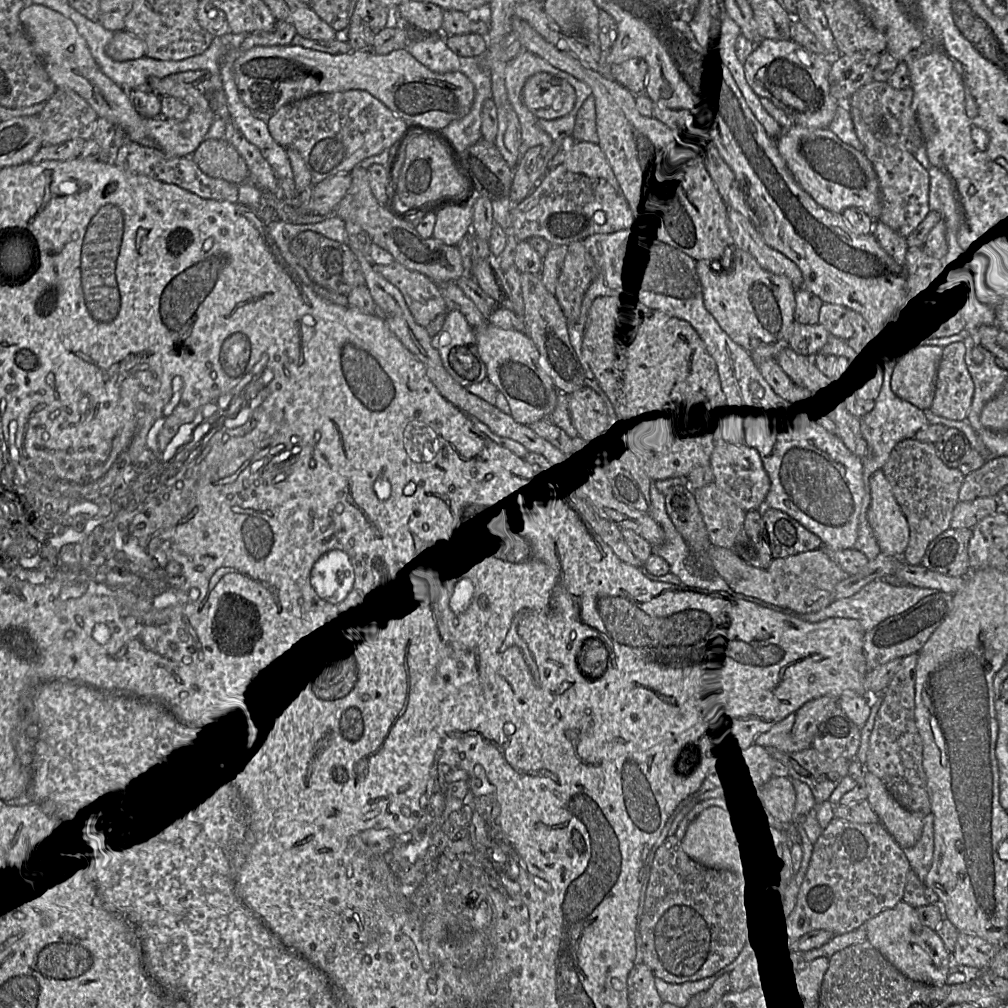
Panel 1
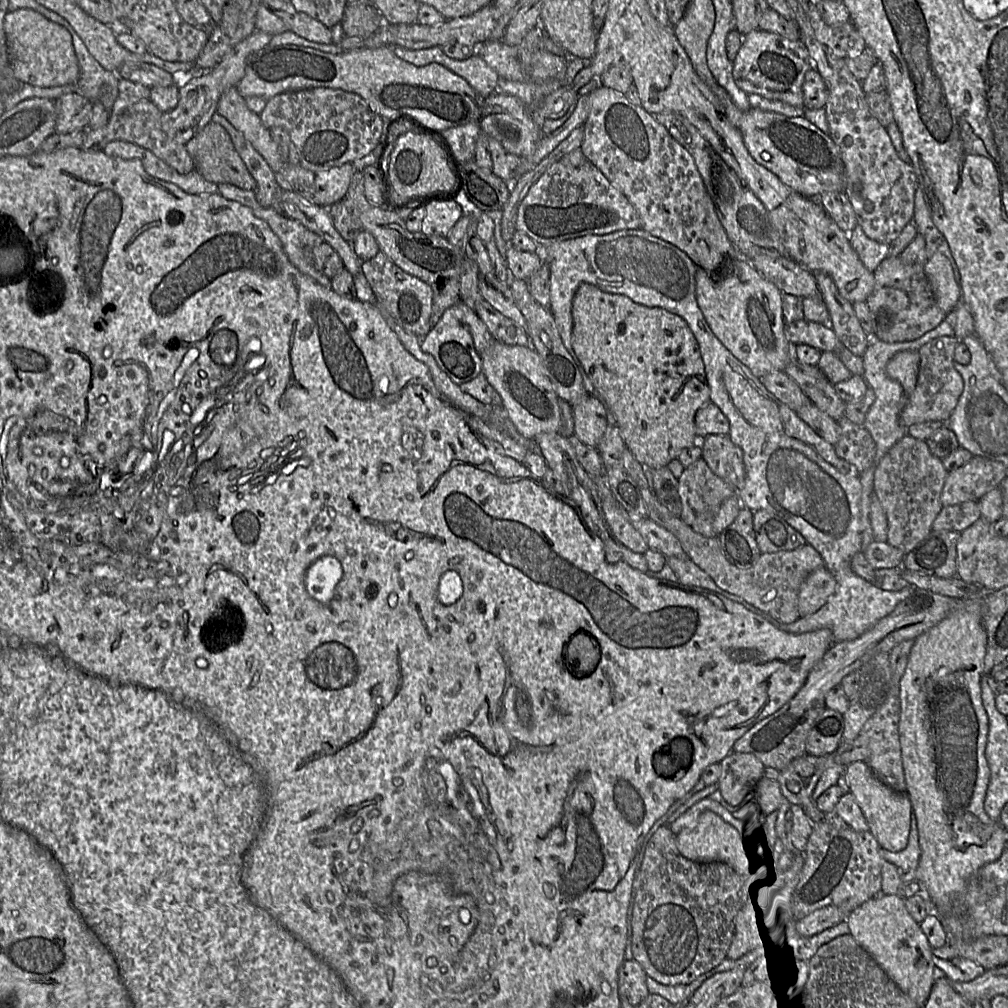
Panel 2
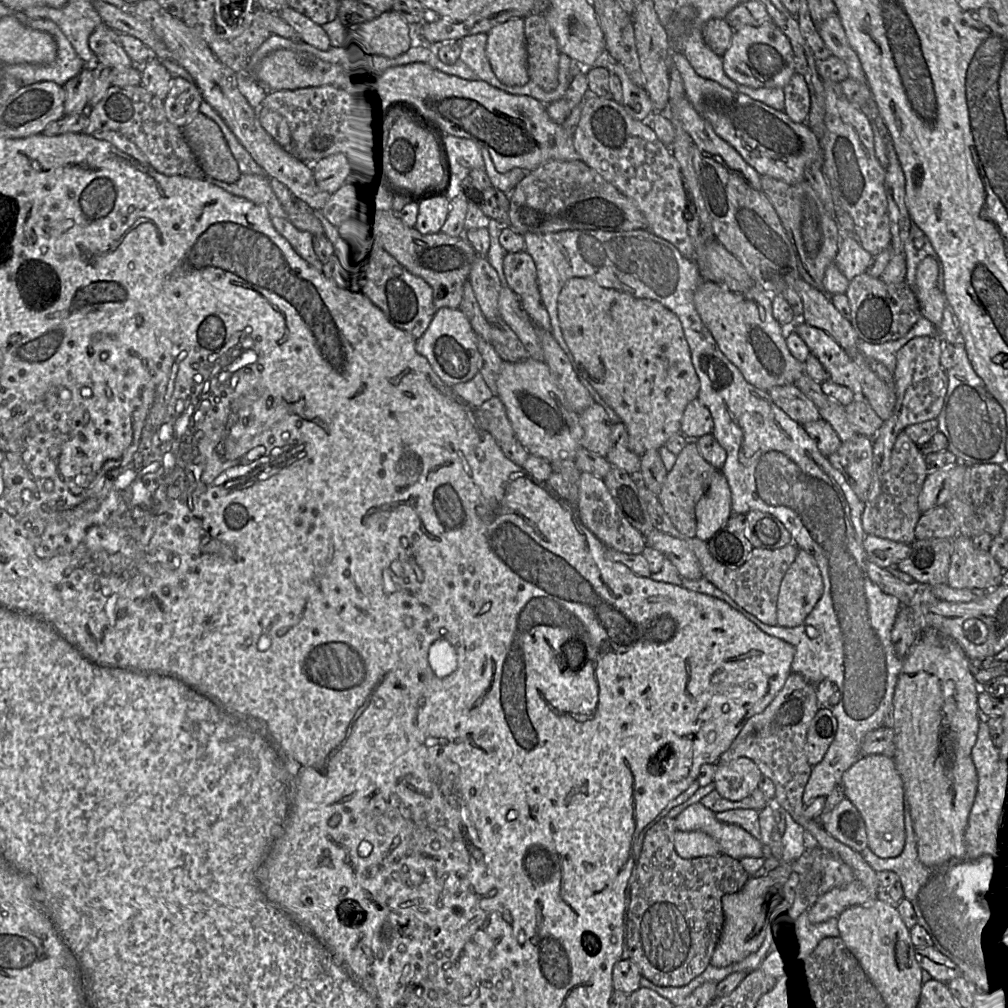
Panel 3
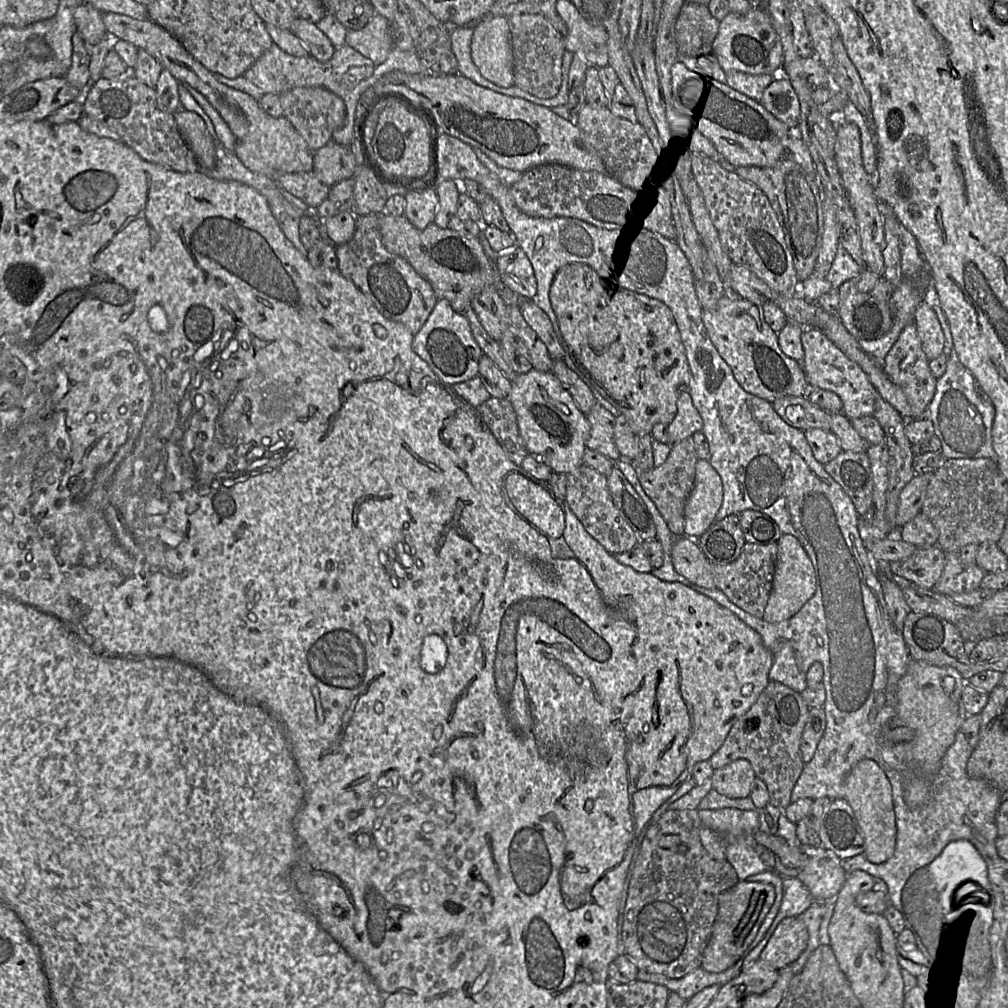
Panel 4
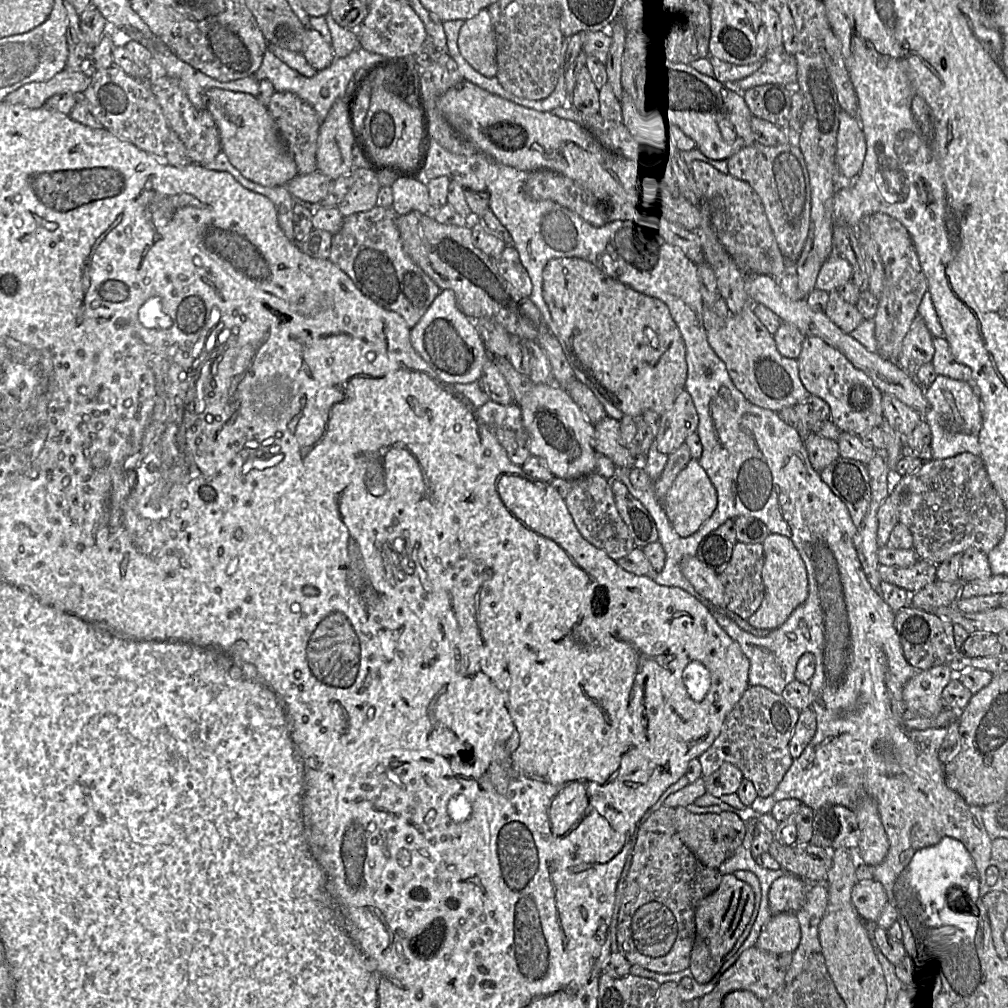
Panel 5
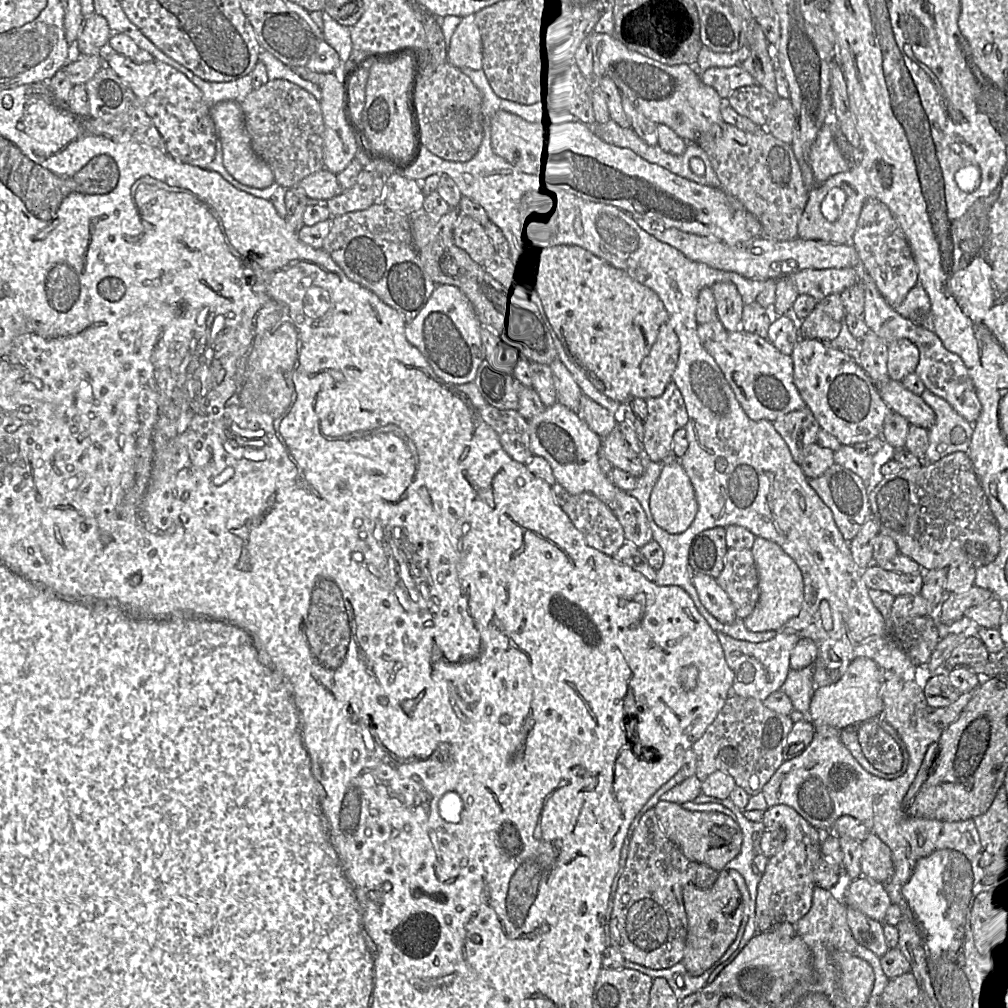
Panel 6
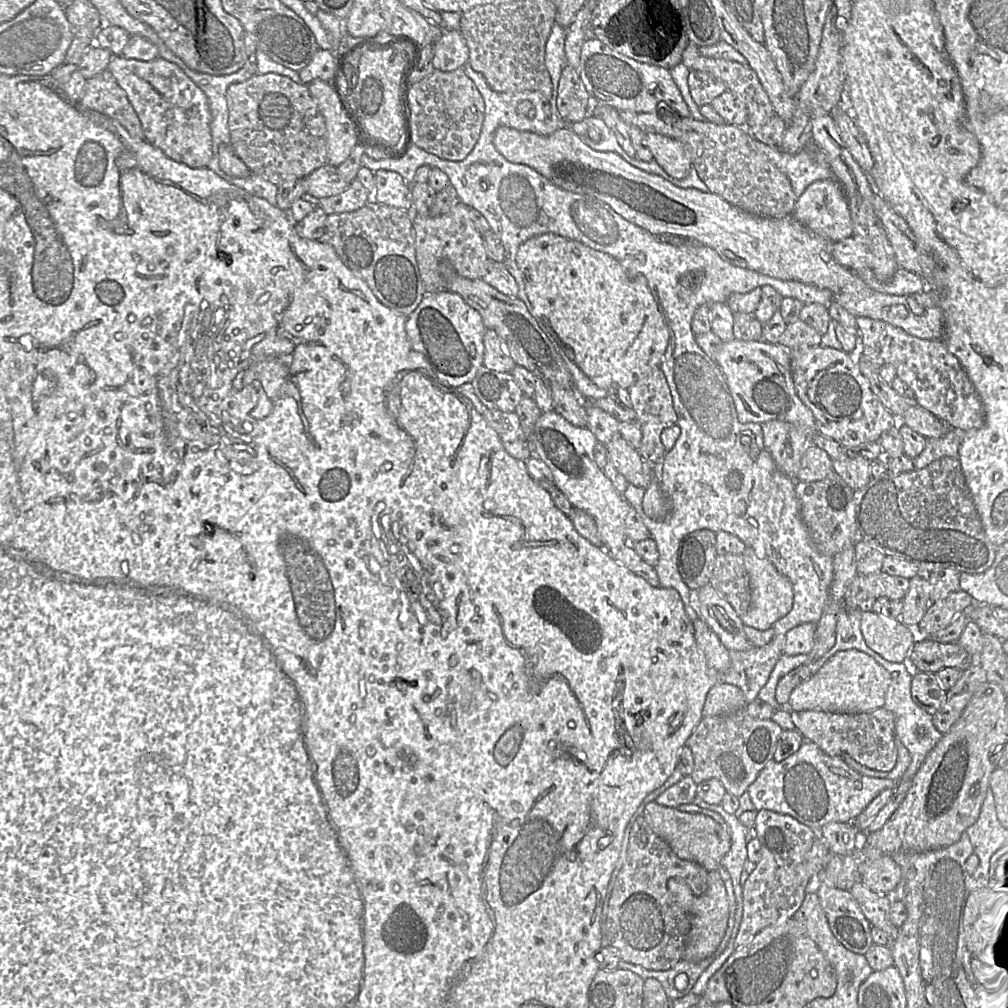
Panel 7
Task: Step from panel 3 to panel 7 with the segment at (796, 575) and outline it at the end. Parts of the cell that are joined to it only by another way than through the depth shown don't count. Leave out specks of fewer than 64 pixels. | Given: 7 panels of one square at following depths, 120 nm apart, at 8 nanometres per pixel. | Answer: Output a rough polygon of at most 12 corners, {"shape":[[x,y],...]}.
{"shape":[[746,547],[741,555],[751,588],[741,620],[773,628],[792,609],[792,583]]}

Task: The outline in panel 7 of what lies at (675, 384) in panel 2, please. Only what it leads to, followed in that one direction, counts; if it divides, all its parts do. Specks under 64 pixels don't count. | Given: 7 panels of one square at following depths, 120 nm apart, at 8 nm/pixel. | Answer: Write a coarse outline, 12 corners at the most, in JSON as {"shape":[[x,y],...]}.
{"shape":[[551,233],[516,263],[541,329],[597,387],[659,368],[643,276]]}

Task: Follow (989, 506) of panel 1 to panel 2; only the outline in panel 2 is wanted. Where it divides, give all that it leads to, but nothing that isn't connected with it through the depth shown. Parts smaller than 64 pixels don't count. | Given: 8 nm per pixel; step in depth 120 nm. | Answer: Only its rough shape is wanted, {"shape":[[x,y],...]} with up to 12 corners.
{"shape":[[978,501],[944,506],[933,531],[962,532],[981,518]]}

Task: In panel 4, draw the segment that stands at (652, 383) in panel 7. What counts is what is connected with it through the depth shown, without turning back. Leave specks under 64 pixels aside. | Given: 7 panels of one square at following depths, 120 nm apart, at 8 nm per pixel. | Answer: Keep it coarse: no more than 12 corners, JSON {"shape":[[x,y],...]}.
{"shape":[[682,389],[667,426],[669,444],[701,432],[702,418]]}

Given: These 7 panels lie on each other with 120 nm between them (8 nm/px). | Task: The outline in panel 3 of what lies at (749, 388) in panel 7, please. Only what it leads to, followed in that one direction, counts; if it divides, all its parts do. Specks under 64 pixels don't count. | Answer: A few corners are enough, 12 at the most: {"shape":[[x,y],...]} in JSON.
{"shape":[[702,279],[694,305],[722,353],[769,391],[804,372],[757,285]]}

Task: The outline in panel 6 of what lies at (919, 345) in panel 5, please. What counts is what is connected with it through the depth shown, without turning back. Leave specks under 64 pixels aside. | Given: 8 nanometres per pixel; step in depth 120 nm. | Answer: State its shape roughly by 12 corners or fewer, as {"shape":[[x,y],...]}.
{"shape":[[908,339],[888,345],[889,379],[915,371],[919,350]]}

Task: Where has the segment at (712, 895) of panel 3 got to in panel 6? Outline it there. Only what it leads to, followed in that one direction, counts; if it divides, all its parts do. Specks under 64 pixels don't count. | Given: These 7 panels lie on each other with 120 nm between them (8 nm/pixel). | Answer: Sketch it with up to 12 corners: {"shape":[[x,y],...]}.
{"shape":[[654,809],[634,830],[608,945],[654,970],[680,963],[682,889],[718,871],[686,858]]}

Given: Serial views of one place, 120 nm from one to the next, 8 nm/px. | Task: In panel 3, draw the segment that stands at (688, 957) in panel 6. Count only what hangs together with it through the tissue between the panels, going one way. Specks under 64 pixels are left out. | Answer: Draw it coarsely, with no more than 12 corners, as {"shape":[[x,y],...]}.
{"shape":[[791,862],[722,897],[710,965],[759,949],[790,881]]}

